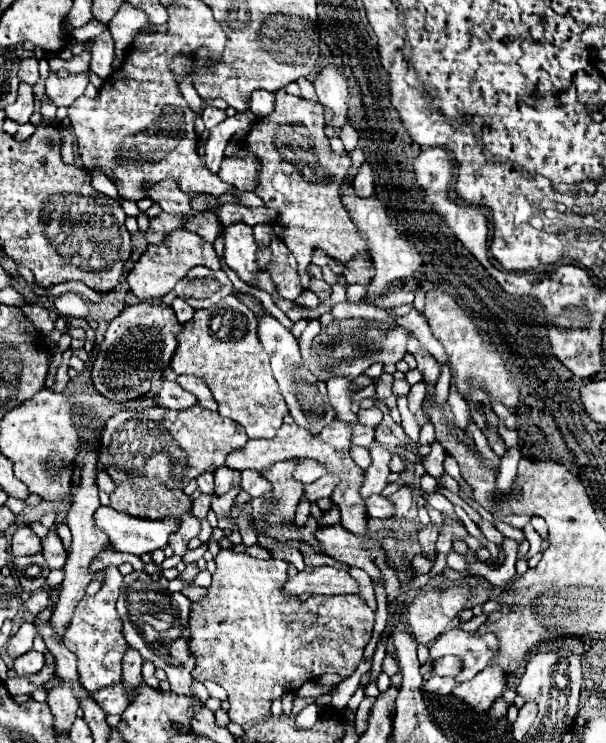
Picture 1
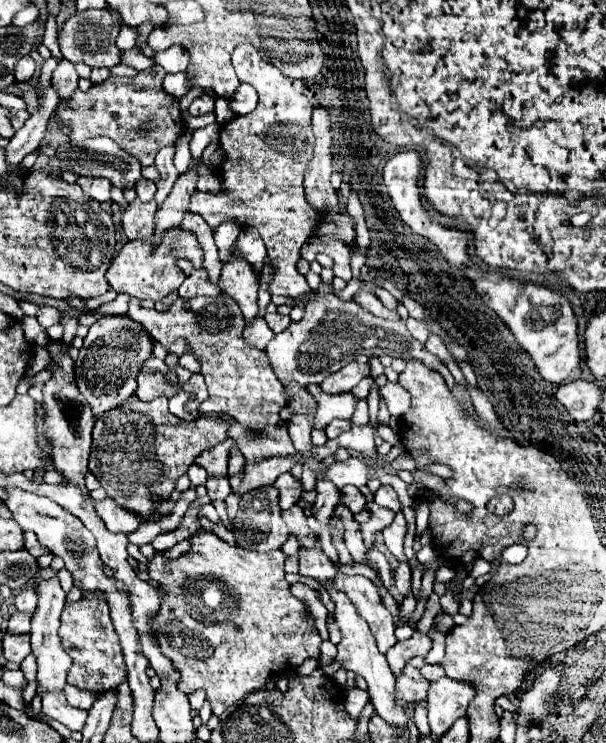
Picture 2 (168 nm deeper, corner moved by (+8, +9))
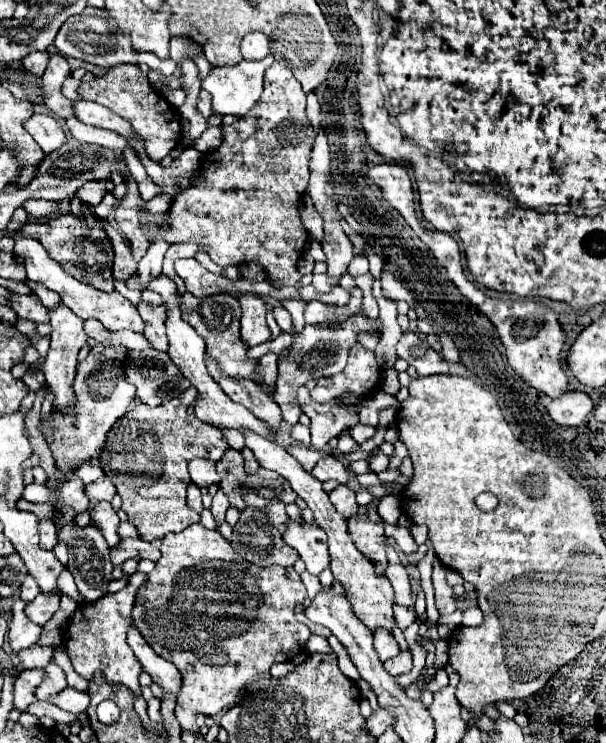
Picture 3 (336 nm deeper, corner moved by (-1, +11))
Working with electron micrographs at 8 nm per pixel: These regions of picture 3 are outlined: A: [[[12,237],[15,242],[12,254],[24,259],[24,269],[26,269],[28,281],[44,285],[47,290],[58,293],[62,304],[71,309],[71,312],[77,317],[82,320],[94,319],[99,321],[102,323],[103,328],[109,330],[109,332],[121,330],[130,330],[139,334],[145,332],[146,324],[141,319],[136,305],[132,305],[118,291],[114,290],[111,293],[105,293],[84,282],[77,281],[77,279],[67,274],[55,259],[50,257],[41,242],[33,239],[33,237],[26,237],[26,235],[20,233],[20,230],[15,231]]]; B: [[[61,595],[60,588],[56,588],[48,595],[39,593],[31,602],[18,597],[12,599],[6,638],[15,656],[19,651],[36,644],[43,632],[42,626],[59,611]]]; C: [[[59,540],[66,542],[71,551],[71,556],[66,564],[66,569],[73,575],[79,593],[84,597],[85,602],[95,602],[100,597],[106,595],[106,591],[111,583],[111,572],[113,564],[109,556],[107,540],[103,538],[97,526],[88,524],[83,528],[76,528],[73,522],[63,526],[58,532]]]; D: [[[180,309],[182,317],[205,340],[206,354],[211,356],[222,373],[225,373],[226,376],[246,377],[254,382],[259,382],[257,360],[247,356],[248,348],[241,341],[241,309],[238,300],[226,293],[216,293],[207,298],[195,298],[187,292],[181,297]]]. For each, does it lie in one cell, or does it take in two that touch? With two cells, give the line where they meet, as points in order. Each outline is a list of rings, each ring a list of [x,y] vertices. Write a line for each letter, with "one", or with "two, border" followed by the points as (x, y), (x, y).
A: one
B: two, border (28, 602), (24, 608), (25, 615), (41, 626)
C: one
D: one

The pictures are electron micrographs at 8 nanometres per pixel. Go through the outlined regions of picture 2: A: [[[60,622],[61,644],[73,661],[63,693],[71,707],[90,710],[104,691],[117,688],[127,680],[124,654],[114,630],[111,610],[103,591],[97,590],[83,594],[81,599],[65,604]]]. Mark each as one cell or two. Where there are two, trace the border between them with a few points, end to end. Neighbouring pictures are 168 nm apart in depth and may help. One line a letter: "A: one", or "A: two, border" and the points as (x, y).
A: two, border (67, 684), (69, 683), (84, 689), (93, 689), (101, 693)

